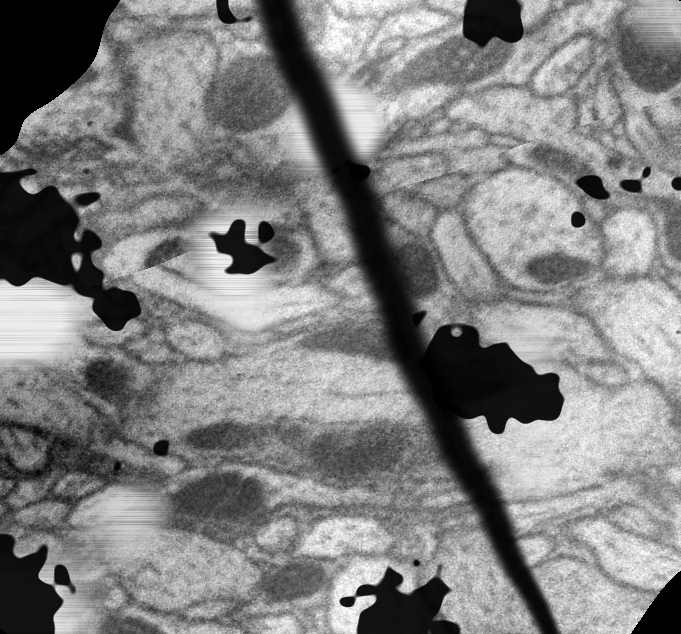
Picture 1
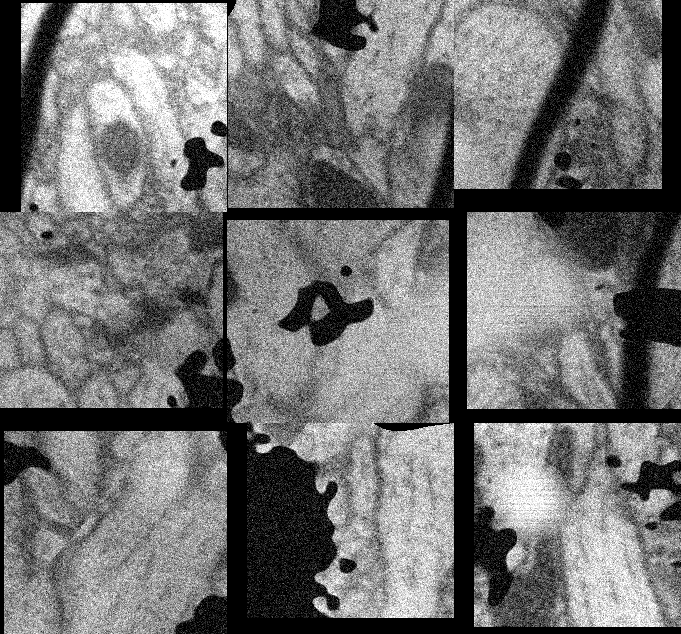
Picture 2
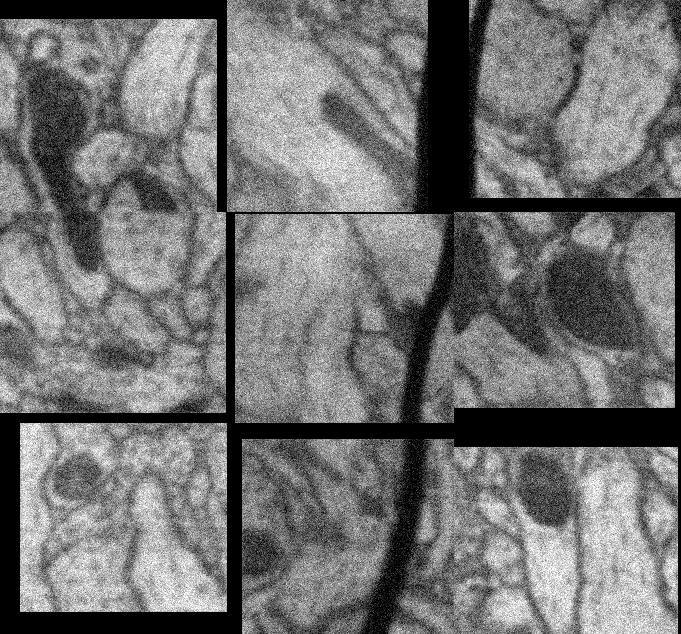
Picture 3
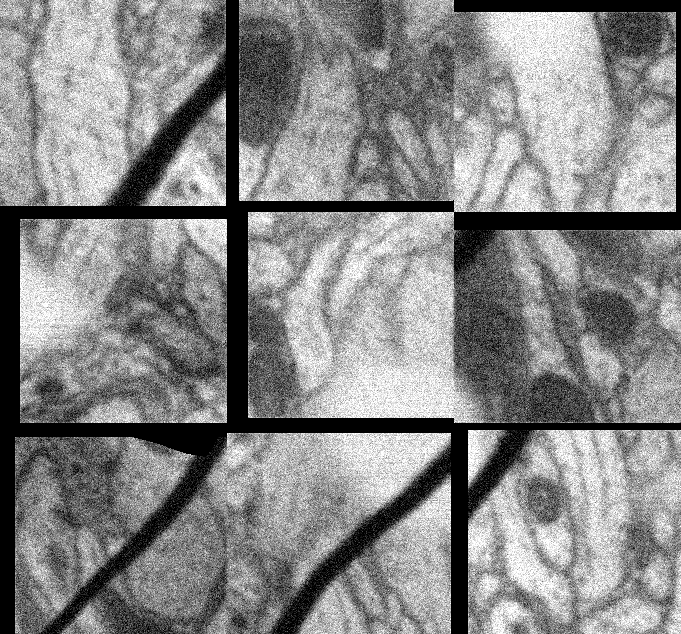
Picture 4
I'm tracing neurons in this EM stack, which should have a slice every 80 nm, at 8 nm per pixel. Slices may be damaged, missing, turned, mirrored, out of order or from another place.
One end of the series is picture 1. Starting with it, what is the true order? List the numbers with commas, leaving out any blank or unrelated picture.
1, 3, 2, 4

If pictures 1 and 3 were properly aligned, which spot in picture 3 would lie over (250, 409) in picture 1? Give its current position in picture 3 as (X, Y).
(492, 331)

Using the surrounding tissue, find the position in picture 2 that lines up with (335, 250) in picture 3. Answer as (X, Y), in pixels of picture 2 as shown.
(91, 599)

